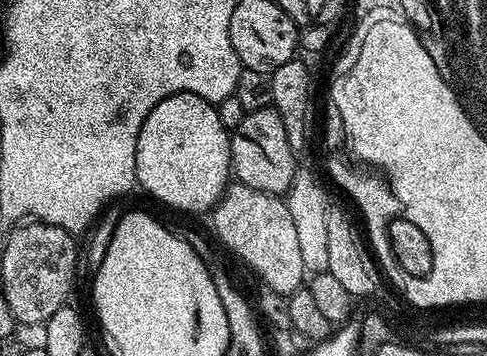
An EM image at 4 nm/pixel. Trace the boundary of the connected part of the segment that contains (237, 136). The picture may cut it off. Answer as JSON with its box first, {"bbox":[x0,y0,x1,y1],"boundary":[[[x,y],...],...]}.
{"bbox":[229,106,299,197],"boundary":[[[272,106],[260,108],[254,112],[246,112],[243,122],[232,133],[229,142],[229,159],[231,161],[231,172],[240,183],[251,186],[255,190],[263,190],[272,196],[284,197],[289,191],[291,182],[295,178],[299,161],[296,160],[295,150],[291,142],[287,142],[287,130],[283,130],[283,118]]]}

